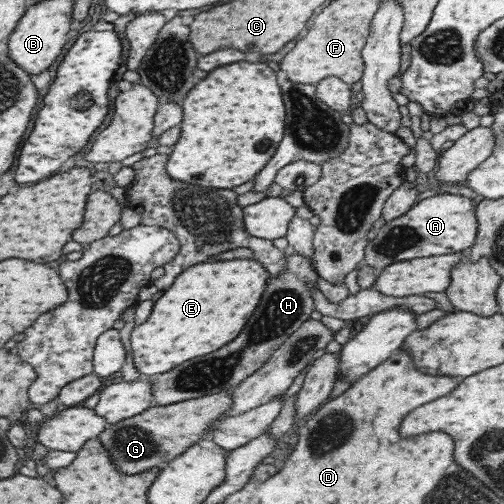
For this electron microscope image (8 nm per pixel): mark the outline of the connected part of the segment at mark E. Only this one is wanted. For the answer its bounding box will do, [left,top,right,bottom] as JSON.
[132,256,271,378]

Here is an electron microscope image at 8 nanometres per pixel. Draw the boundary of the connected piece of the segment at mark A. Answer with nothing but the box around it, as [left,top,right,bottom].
[364,193,478,269]

